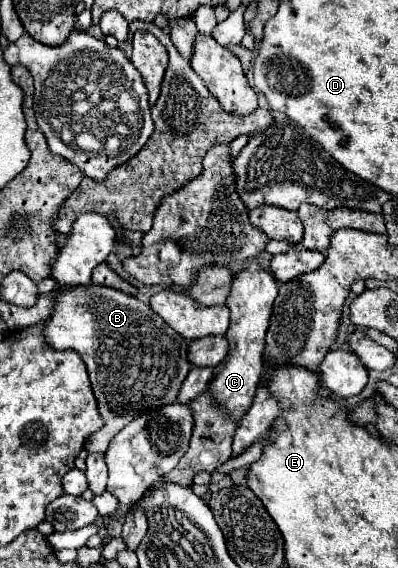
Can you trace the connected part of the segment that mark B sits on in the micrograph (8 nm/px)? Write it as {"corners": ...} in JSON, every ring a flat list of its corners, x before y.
{"corners":[[78,285,56,301,44,335,54,349,74,349,88,367,104,425,88,437,88,453,102,453,110,439,138,415,176,403,176,393,190,371,188,341,160,319,150,305,116,289]]}

